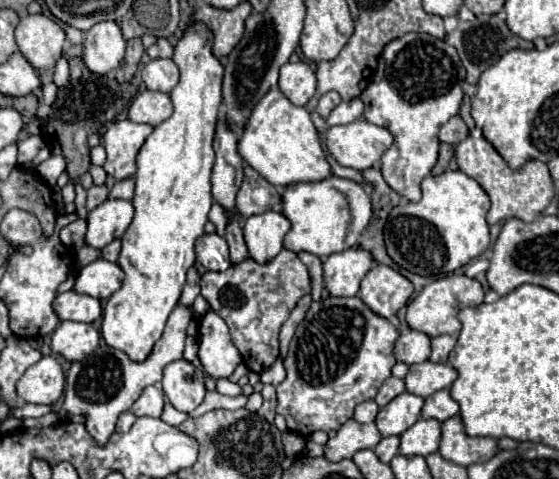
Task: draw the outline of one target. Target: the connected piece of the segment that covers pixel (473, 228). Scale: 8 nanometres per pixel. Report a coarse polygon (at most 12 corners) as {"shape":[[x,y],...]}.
{"shape":[[428,175],[384,227],[390,259],[446,275],[490,245],[486,191]]}

